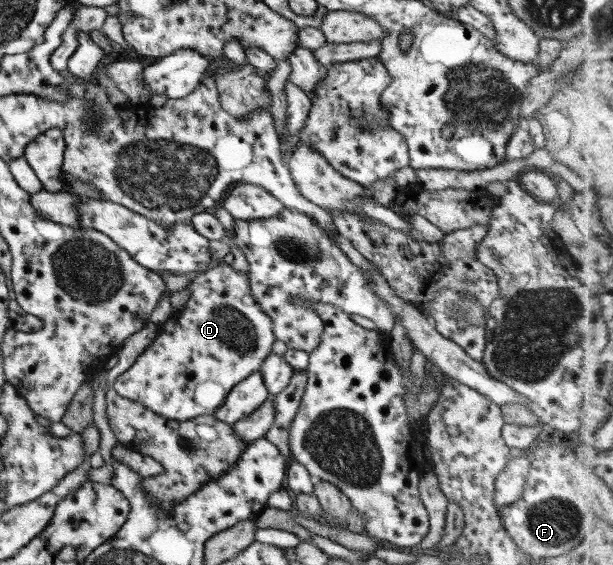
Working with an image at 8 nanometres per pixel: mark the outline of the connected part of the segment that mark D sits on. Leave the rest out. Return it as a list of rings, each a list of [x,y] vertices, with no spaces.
[[[217,263],[196,275],[185,288],[191,291],[191,295],[183,309],[174,312],[170,325],[157,333],[131,367],[123,371],[111,385],[115,394],[131,403],[142,404],[159,417],[177,421],[213,414],[234,385],[258,372],[275,341],[271,320],[253,299],[248,276],[244,273],[235,271],[225,263]]]

